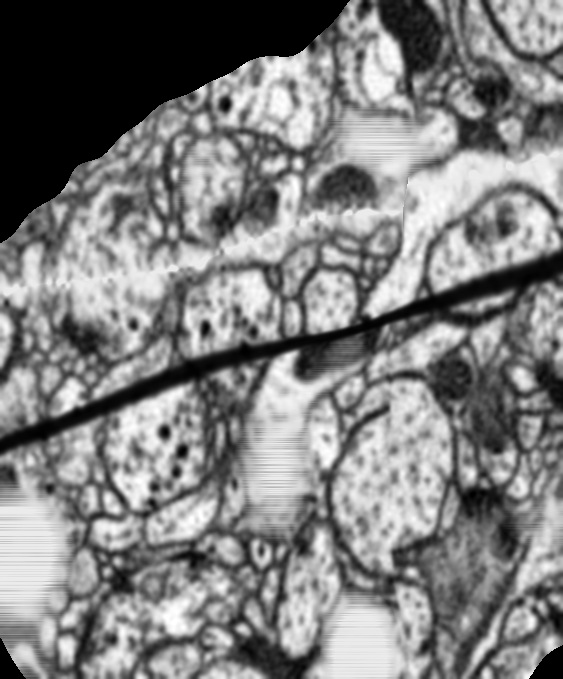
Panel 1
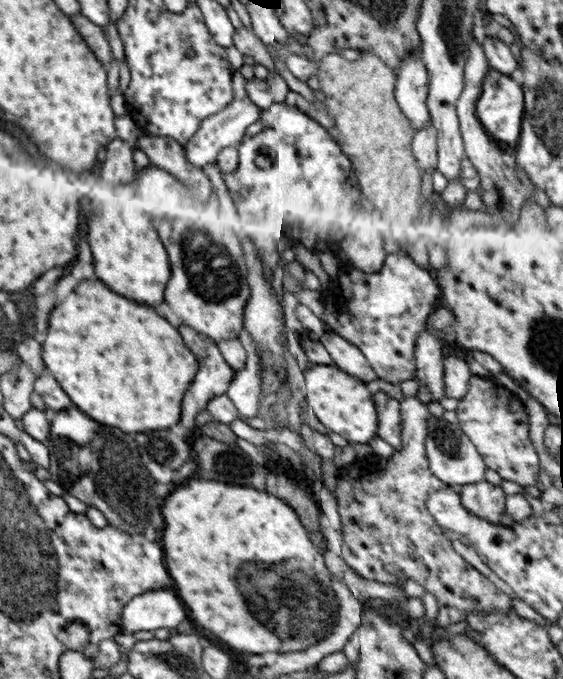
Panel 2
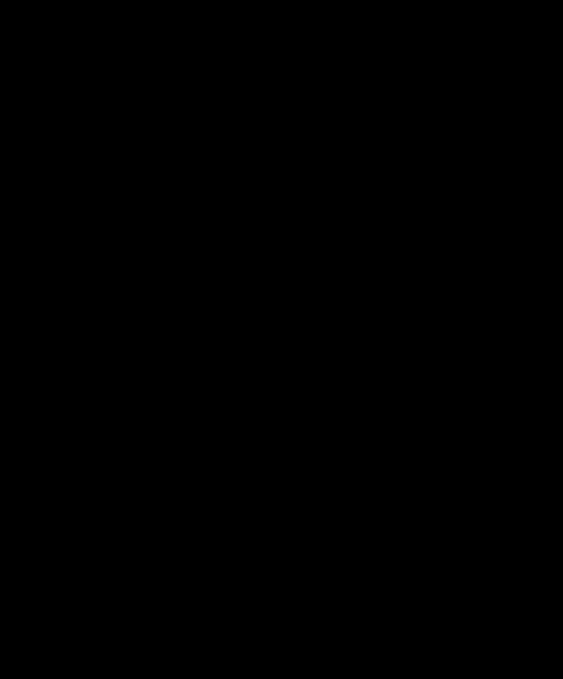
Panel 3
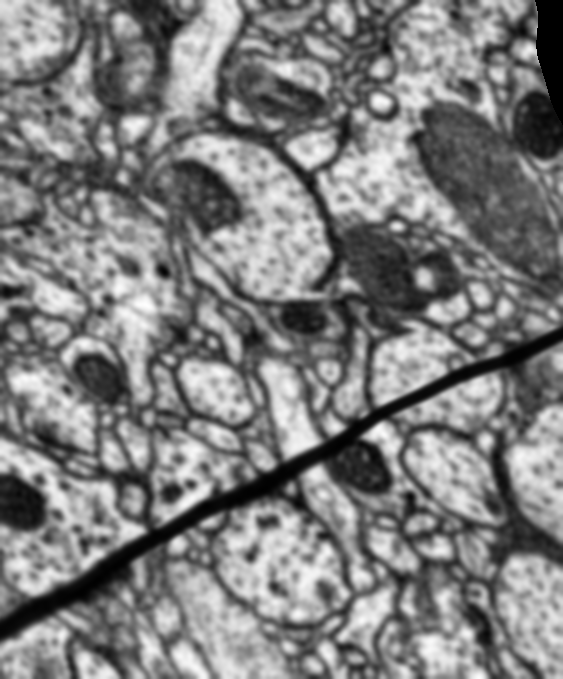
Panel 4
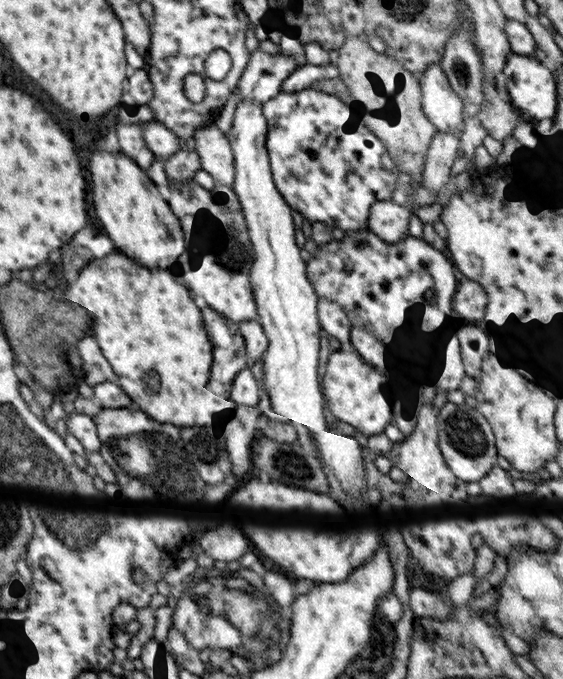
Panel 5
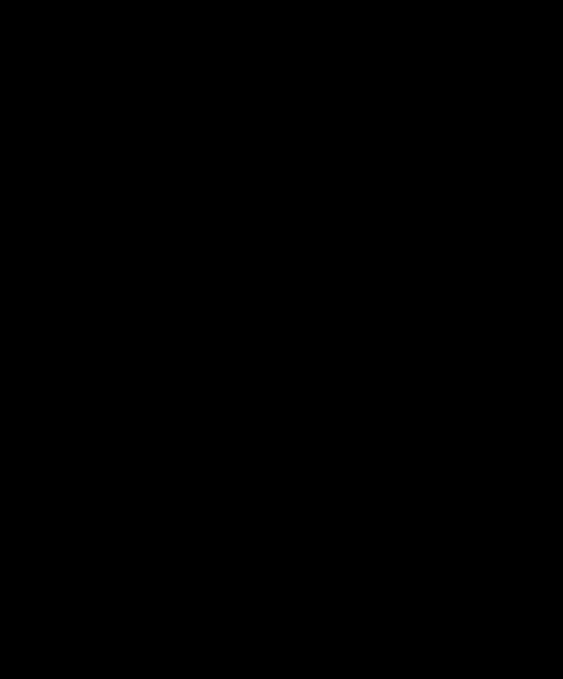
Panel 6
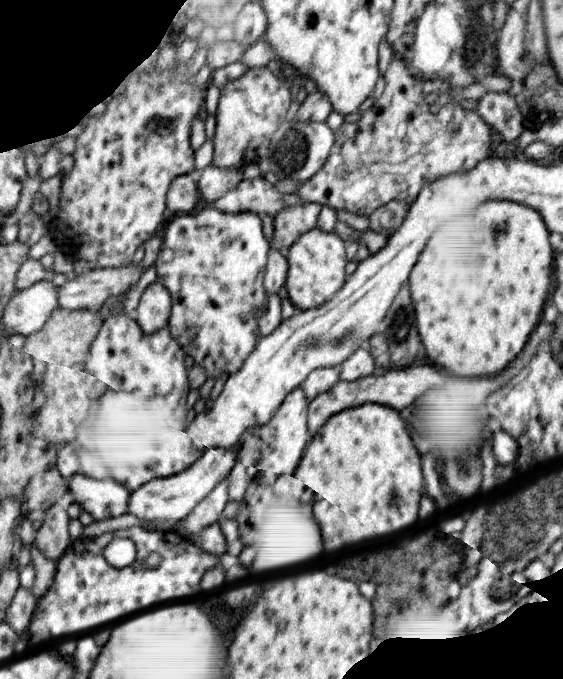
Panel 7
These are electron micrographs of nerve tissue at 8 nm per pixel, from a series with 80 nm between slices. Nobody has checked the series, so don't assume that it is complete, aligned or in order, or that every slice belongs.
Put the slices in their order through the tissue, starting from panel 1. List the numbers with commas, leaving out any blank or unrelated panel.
1, 7, 5, 4, 2

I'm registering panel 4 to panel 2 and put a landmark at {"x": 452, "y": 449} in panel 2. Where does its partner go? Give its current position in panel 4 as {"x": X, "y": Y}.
{"x": 90, "y": 371}

